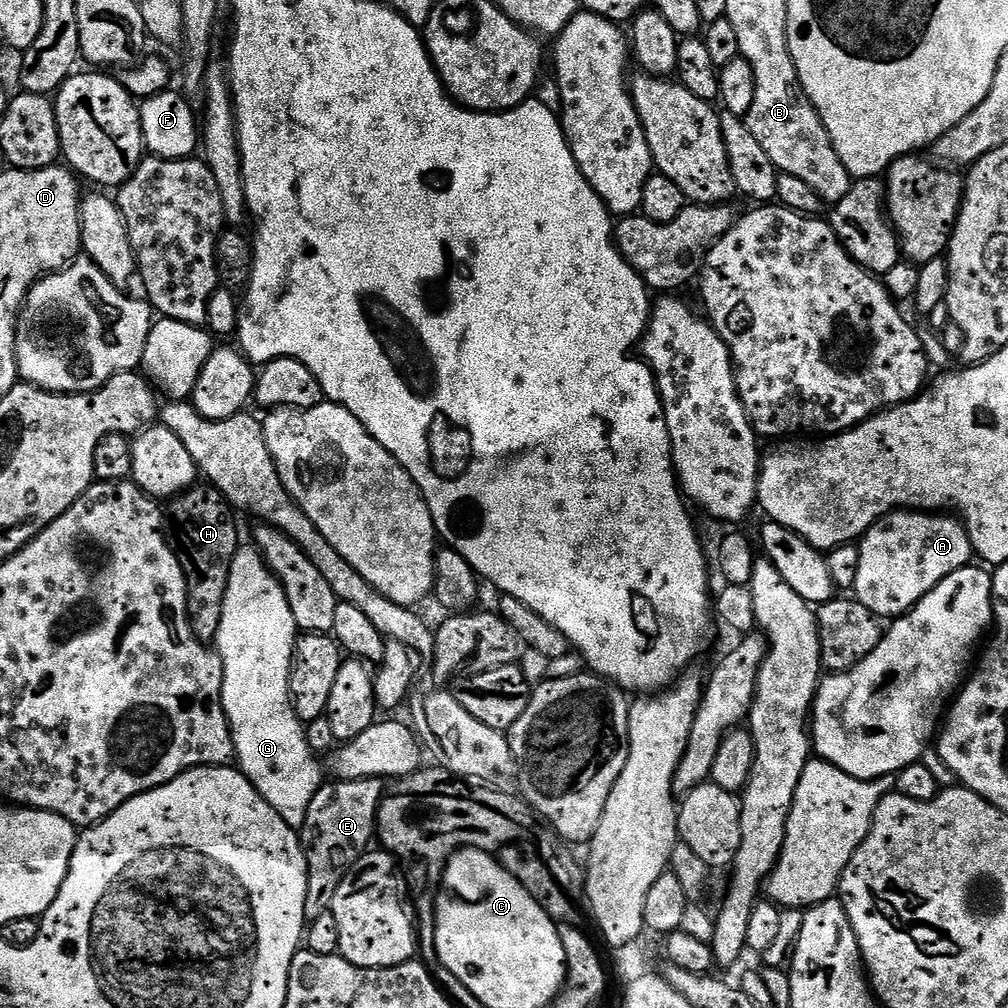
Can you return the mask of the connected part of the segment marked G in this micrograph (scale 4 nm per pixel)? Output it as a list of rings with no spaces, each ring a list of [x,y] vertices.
[[[241,546],[236,549],[230,562],[230,578],[226,586],[226,598],[222,606],[222,622],[214,641],[215,651],[224,664],[224,688],[222,702],[228,725],[232,731],[232,741],[236,751],[234,760],[239,771],[258,790],[258,794],[268,797],[270,806],[290,827],[303,828],[310,802],[314,794],[325,783],[326,777],[320,773],[317,753],[310,750],[304,733],[305,725],[296,716],[292,708],[292,656],[296,652],[298,629],[290,602],[284,593],[284,587],[272,573],[267,561],[255,546]]]

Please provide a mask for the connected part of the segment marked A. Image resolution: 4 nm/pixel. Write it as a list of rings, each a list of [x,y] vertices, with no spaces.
[[[893,510],[876,521],[859,541],[858,578],[854,589],[855,599],[866,606],[877,618],[899,618],[914,607],[942,578],[973,563],[974,553],[968,531],[952,514],[929,514],[924,510]]]

